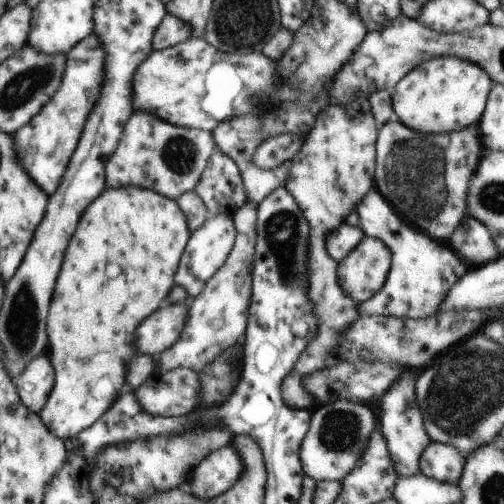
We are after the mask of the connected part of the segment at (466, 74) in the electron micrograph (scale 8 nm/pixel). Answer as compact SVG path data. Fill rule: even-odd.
M439 57L420 64L392 90L395 118L412 130L428 135L446 135L478 124L494 86L477 64L458 57Z

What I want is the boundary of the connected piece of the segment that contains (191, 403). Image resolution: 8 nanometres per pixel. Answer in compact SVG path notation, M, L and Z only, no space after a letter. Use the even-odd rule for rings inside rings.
M185 366L156 371L137 389L131 389L139 405L152 416L184 416L198 404L200 384L196 372Z

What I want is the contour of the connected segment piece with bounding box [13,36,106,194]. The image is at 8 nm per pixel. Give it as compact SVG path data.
M86 36L79 40L70 51L66 52L64 76L58 92L44 105L32 124L25 124L13 135L15 136L19 161L26 172L44 188L44 192L52 194L62 176L64 170L72 158L72 152L76 150L82 128L86 124L88 114L96 106L96 100L100 98L100 90L104 84L104 50L98 38Z

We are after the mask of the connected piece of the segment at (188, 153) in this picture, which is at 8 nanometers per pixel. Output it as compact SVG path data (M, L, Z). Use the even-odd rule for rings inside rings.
M144 111L132 114L123 130L116 152L108 157L106 186L138 186L156 191L169 199L177 200L188 191L194 191L215 145L211 131L179 127L160 120Z

